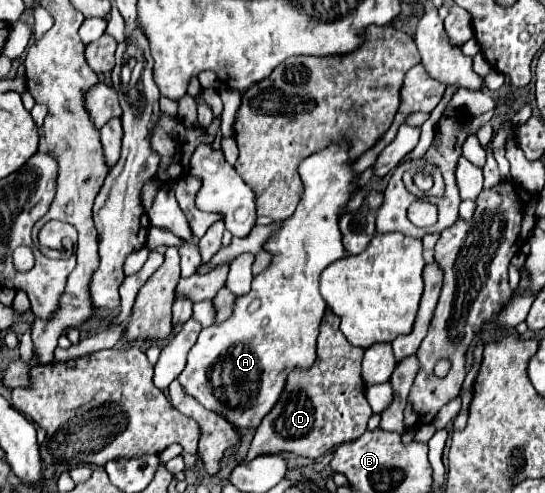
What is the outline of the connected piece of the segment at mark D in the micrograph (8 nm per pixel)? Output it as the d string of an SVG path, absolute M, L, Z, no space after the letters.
M327 310L323 316L323 322L321 322L321 332L319 332L319 340L317 340L317 360L315 360L313 368L295 370L289 374L287 386L285 386L281 398L277 400L273 410L265 416L265 420L261 420L261 424L255 432L253 444L240 464L250 462L259 454L275 454L281 450L301 454L301 456L307 456L313 460L313 458L323 456L332 448L337 448L343 442L357 440L367 430L367 420L373 414L373 410L369 410L369 404L365 402L365 382L361 378L361 360L363 360L363 350L347 342L347 338L339 330L339 318L331 310Z

